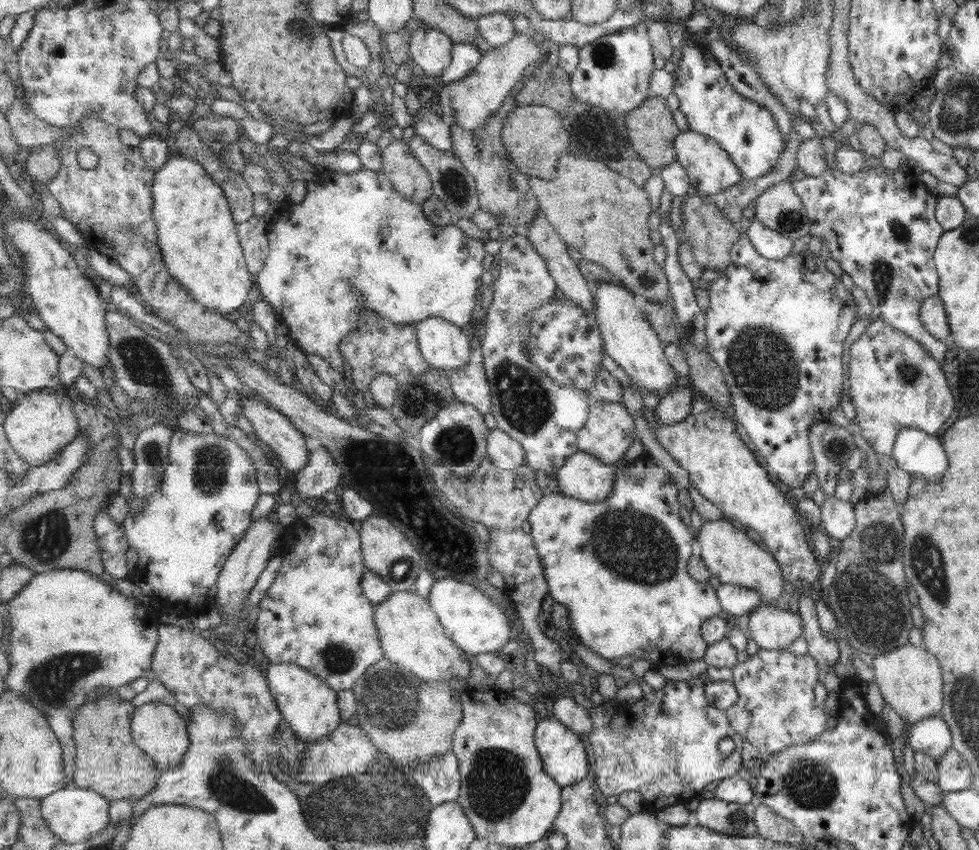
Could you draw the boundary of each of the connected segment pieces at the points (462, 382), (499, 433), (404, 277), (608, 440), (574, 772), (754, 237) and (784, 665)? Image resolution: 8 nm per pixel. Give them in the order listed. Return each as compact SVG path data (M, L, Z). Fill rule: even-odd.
M474 343L470 363L449 372L449 375L458 401L475 406L481 414L489 414L492 412L492 392L481 347L481 344Z
M498 426L487 437L487 449L488 457L499 468L515 470L527 463L523 446Z
M364 169L357 174L323 171L320 172L320 176L320 180L307 183L308 193L304 201L299 204L292 203L291 208L281 208L278 220L268 224L269 256L263 270L255 276L256 293L264 296L277 318L287 326L289 338L294 339L298 347L306 354L321 355L332 364L333 368L343 372L345 358L340 351L340 342L353 331L358 331L358 326L362 323L362 312L379 313L383 318L391 319L393 322L412 326L427 318L441 317L467 330L476 317L475 306L477 306L479 279L487 279L487 271L483 268L483 258L487 256L484 242L467 236L455 223L443 228L429 222L422 206L403 197L395 190L391 180L381 171Z
M593 401L590 406L590 420L578 434L579 449L602 459L607 465L615 466L625 452L633 446L638 437L638 427L634 415L630 413L623 402Z
M555 716L541 719L536 729L536 744L542 756L546 774L555 780L561 787L575 785L589 776L589 762L587 762L588 744L584 737L570 727L558 721Z
M755 215L750 220L751 224L747 226L747 237L754 245L755 250L763 255L763 258L780 261L791 252L791 241L781 237L773 230L765 229L757 222Z
M759 649L751 658L732 667L733 678L730 682L737 691L737 702L727 708L727 719L742 738L743 768L751 774L757 773L772 754L782 748L805 744L825 730L828 716L815 703L814 687L821 675L817 664L809 654L794 656L785 649Z

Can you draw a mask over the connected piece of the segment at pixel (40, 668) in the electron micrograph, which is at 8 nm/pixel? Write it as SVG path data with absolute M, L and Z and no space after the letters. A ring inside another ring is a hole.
M79 569L36 573L30 584L10 600L6 607L12 627L5 647L10 662L9 675L4 678L6 687L29 698L31 704L43 712L51 728L59 734L59 740L63 742L65 773L72 786L77 756L77 746L73 740L73 718L79 706L83 706L87 702L87 694L99 686L119 688L137 678L147 677L147 673L152 670L155 650L159 644L158 628L163 619L155 612L145 610L135 598L121 594L99 576Z

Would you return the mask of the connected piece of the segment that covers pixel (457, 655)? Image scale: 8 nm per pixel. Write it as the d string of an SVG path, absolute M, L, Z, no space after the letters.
M392 592L385 602L375 605L375 622L385 658L411 670L423 681L445 683L471 676L473 668L467 660L468 654L451 640L428 598L416 592Z

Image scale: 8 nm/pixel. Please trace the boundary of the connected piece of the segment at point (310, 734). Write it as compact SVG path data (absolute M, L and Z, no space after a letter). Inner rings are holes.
M273 664L266 667L267 682L275 695L275 702L300 739L309 744L326 737L343 724L338 706L338 692L328 686L322 679L311 674L297 664Z

